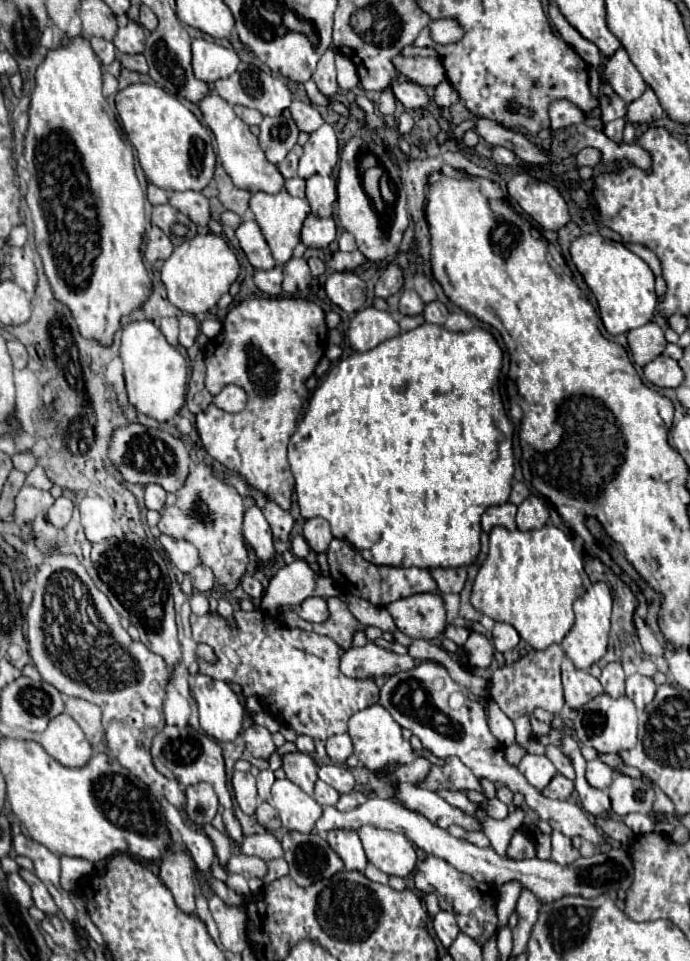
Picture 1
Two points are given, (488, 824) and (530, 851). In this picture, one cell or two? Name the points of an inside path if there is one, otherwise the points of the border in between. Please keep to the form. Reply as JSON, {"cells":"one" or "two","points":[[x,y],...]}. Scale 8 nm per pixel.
{"cells":"two","points":[[507,856],[507,850],[510,845],[510,841],[514,836],[514,833],[523,828]]}

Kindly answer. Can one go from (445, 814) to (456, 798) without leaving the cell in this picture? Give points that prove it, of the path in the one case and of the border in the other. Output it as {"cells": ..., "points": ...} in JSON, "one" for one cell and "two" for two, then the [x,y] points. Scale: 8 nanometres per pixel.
{"cells":"two","points":[[438,792],[438,795],[450,805],[461,809],[465,814],[476,816]]}

